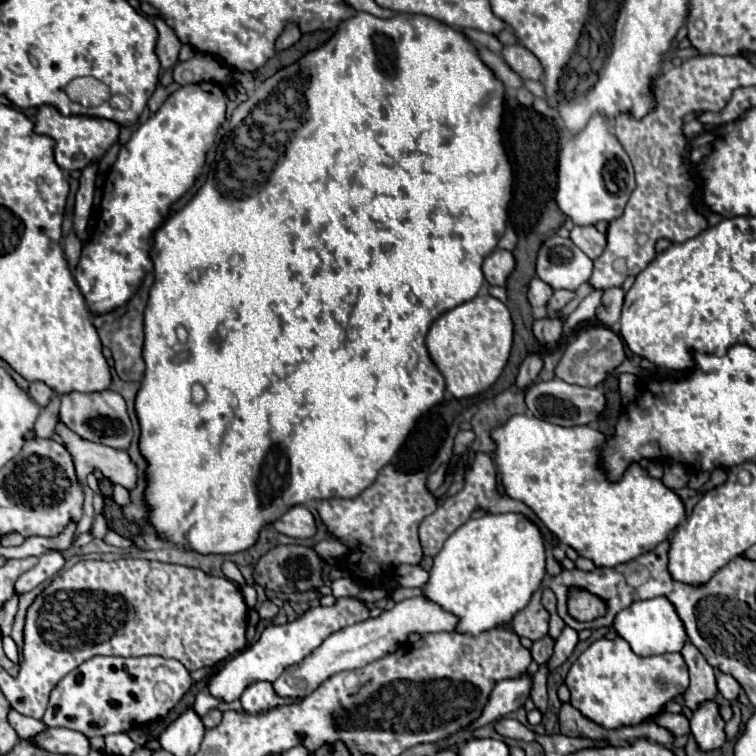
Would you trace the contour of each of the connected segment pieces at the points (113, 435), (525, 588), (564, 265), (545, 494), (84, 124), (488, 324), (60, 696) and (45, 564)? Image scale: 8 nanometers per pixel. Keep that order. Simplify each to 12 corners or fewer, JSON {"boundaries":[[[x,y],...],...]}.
{"boundaries":[[[113,390],[61,396],[83,440],[127,450],[133,424]],[[525,514],[471,518],[423,594],[479,634],[509,622],[545,576]],[[551,236],[537,276],[553,290],[577,290],[593,262],[571,238]],[[515,414],[491,430],[507,496],[595,566],[629,562],[685,518],[605,436]],[[41,106],[35,132],[55,140],[63,170],[83,170],[117,142],[119,126]],[[489,292],[443,312],[427,350],[455,398],[487,390],[513,342]],[[93,656],[43,722],[89,738],[167,716],[191,684],[163,656]],[[47,550],[17,579],[17,594],[49,582],[65,566],[61,550]]]}

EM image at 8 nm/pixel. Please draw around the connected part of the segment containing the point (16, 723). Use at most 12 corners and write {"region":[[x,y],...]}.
{"region":[[9,712],[9,724],[21,738],[33,740],[47,728],[41,720]]}

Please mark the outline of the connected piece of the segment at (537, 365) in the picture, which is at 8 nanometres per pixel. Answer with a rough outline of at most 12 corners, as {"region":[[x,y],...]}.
{"region":[[537,352],[523,360],[517,374],[519,390],[537,380],[543,356]]}

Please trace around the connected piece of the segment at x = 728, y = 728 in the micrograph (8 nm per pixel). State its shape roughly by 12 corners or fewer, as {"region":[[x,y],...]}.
{"region":[[731,703],[733,718],[725,724],[727,741],[734,740],[741,724],[741,704]]}

